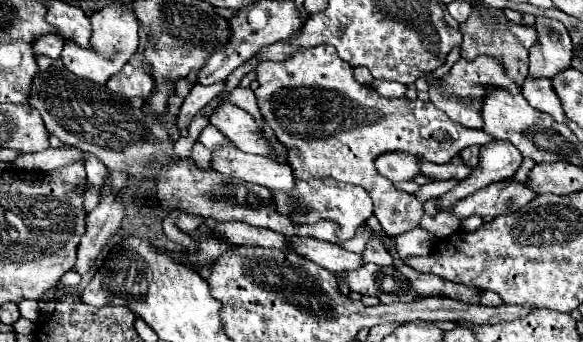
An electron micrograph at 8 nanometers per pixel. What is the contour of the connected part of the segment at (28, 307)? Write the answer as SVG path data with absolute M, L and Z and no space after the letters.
M19 302L19 310L21 310L21 316L31 320L31 322L39 322L39 310L37 310L37 302Z

